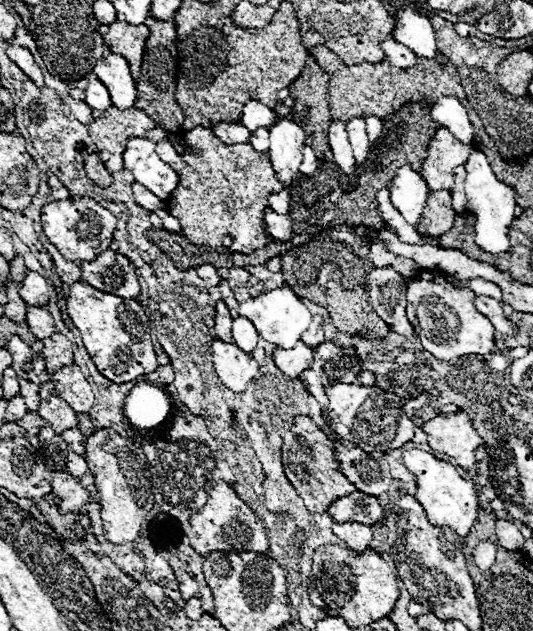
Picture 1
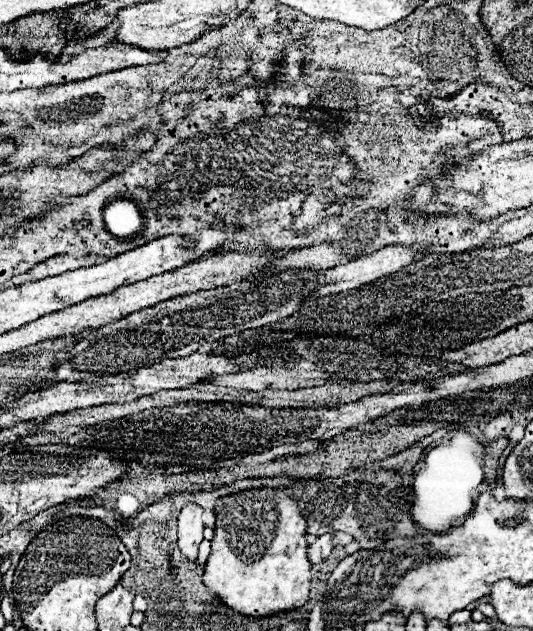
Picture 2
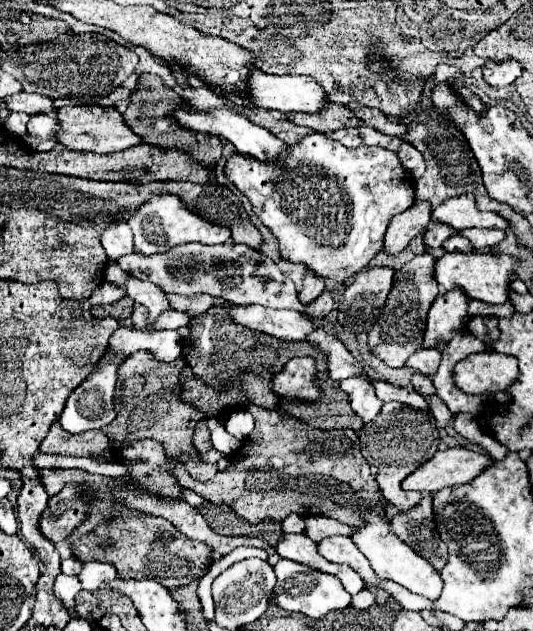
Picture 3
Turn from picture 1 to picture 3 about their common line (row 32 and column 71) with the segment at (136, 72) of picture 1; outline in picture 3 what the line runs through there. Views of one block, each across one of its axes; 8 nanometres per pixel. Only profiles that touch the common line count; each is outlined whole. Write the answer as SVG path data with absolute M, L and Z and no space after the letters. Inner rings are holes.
M62 106L54 112L58 122L58 132L54 136L56 142L64 144L70 150L82 152L96 152L96 154L110 154L118 150L126 150L130 146L140 144L138 136L124 126L122 114L116 108L102 108L102 106Z

